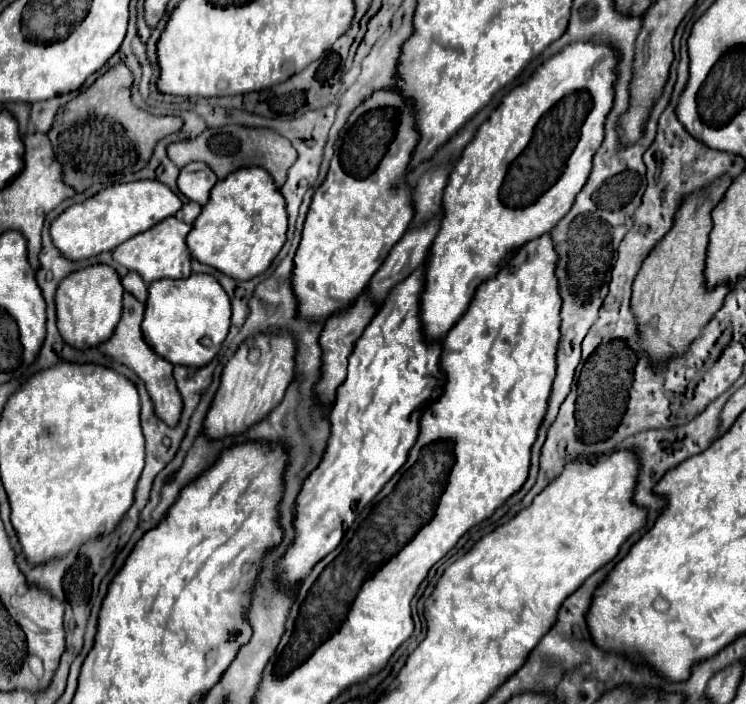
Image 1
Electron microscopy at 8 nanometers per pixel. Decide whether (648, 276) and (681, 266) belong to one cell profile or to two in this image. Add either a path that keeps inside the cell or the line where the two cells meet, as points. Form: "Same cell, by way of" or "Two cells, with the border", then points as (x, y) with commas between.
Same cell, by way of (664, 270)

